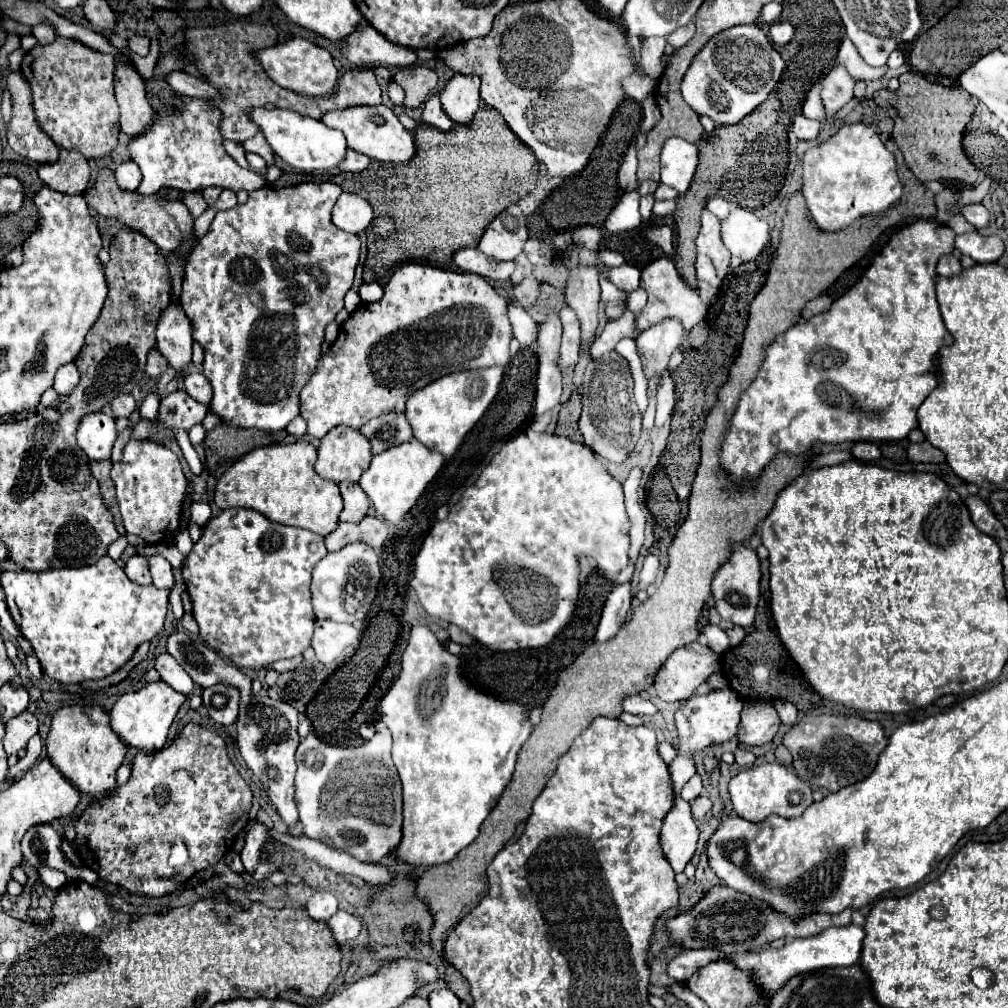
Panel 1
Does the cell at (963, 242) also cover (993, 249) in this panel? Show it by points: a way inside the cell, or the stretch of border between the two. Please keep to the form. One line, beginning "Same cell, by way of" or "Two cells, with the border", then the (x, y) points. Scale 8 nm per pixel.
Same cell, by way of (981, 254)

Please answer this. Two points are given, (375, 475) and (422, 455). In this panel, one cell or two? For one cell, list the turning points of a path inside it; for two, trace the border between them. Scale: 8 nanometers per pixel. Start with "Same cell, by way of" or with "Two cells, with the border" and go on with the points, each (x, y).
Same cell, by way of (398, 467)

